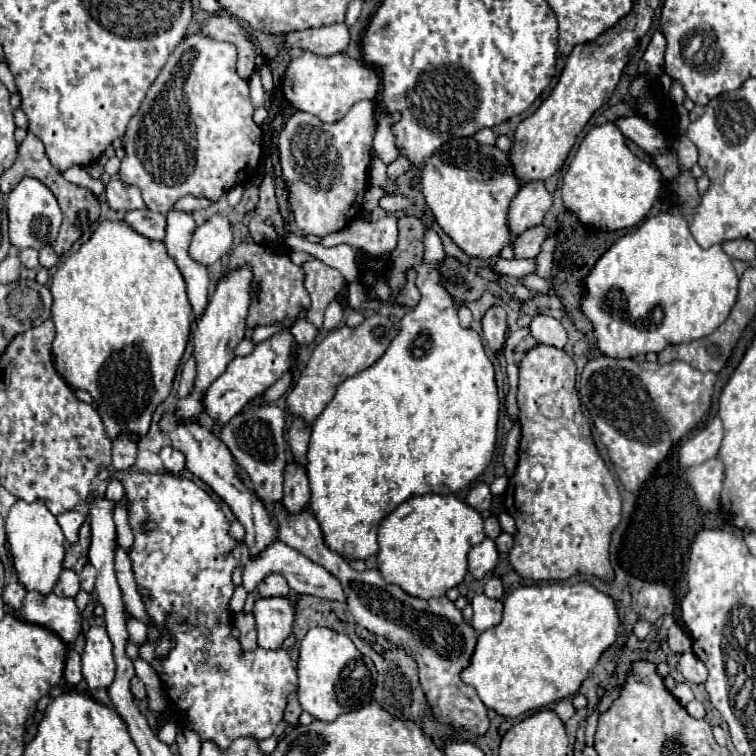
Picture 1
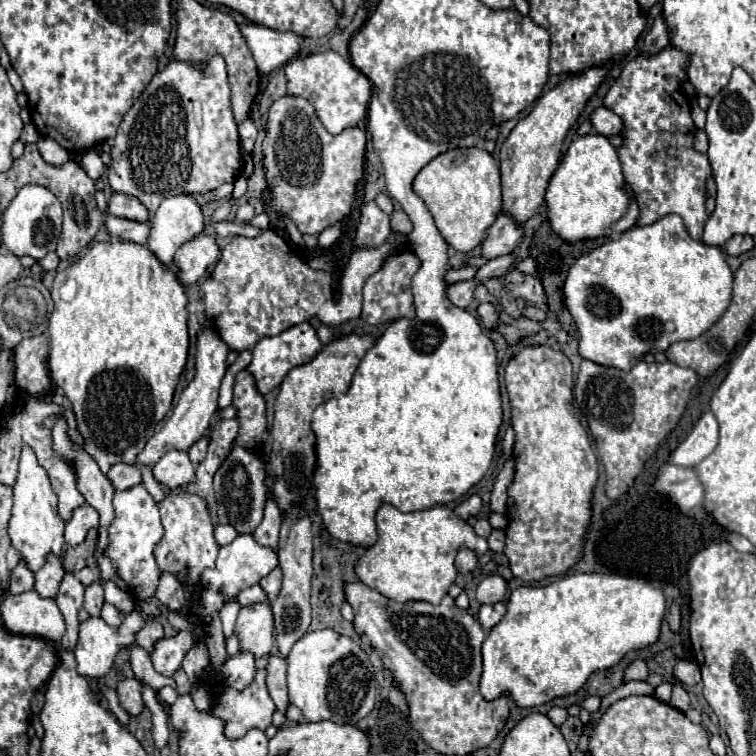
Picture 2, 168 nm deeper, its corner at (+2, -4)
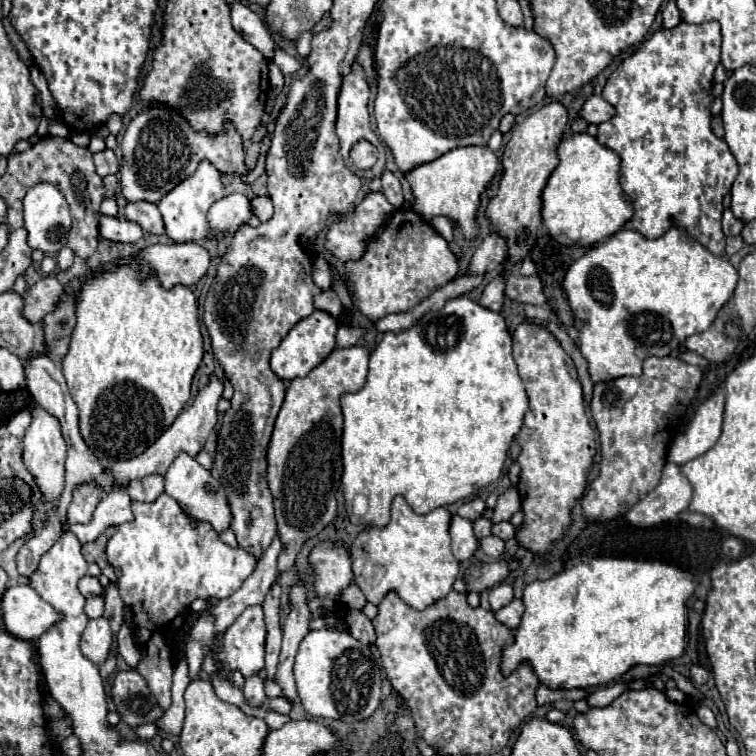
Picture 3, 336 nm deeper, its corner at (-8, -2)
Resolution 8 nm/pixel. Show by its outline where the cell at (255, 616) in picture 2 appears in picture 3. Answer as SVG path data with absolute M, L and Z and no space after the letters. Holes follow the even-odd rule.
M250 606L246 608L234 624L230 624L222 634L222 648L218 654L212 654L216 672L220 678L232 682L232 672L242 672L244 678L260 672L264 668L264 640L266 640L266 624L262 618L262 606Z

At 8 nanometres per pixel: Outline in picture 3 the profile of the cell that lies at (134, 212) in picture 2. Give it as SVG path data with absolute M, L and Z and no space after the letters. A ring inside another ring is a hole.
M130 202L126 206L126 220L140 224L144 232L164 234L164 222L160 210L152 202Z

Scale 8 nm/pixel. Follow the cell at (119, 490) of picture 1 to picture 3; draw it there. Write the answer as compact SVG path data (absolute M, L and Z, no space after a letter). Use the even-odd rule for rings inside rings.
M162 494L152 504L132 502L132 510L134 510L134 520L118 526L118 532L108 542L106 554L108 554L108 562L122 570L122 576L118 580L120 598L132 612L136 642L142 654L136 672L140 672L146 678L150 692L156 696L158 704L166 710L170 706L170 688L172 688L172 672L174 672L170 642L176 630L182 626L182 616L190 612L190 604L196 598L210 596L222 600L234 594L234 590L238 590L238 586L242 586L242 582L254 572L256 558L242 548L230 548L228 544L224 544L210 524L200 524L200 526L192 524L192 520L182 512L178 502L174 502L174 498L170 498L168 494Z

